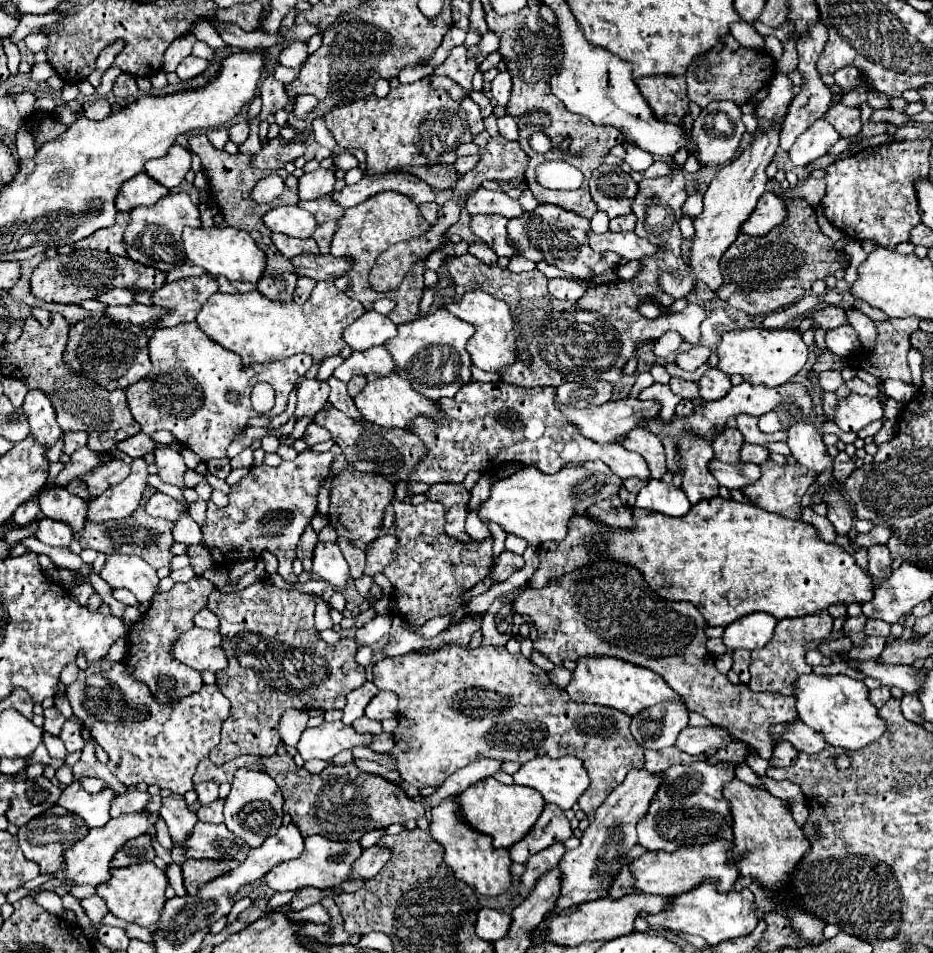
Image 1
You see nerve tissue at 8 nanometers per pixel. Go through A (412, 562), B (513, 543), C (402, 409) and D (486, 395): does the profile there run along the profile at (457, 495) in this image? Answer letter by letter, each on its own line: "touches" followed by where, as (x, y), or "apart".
A: touches (438, 501)
B: apart
C: apart
D: touches (446, 482)

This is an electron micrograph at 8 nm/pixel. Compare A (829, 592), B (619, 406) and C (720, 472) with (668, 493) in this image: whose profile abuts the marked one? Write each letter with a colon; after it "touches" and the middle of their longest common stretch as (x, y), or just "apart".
A: touches (663, 513)
B: apart
C: apart

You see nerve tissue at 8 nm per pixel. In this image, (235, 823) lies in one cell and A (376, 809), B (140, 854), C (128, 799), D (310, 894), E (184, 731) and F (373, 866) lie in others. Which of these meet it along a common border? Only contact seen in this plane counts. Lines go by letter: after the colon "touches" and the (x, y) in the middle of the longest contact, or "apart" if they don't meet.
A: touches (269, 775)
B: apart
C: apart
D: apart
E: apart
F: apart

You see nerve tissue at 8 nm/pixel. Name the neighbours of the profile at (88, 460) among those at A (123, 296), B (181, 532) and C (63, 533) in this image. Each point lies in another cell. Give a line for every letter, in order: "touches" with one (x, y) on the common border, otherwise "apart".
A: apart
B: apart
C: apart

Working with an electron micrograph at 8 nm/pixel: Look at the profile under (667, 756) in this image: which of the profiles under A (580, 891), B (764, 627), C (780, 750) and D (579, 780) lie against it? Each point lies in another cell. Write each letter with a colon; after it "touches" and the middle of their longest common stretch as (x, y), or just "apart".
A: touches (650, 771)
B: apart
C: apart
D: apart

